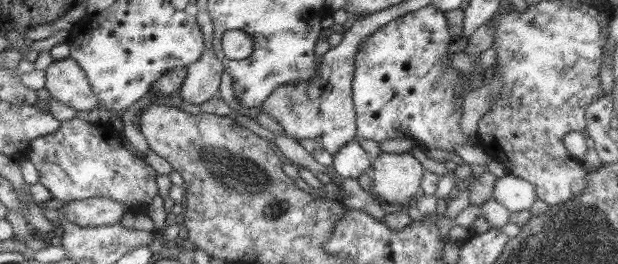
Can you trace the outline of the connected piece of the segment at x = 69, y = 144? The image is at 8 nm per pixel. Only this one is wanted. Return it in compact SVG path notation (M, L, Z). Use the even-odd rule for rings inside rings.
M74 118L62 122L55 133L36 137L27 147L26 155L39 173L40 185L43 185L52 198L66 203L89 198L108 198L122 204L128 212L139 213L140 204L150 204L157 193L154 181L157 173L142 158L132 155L122 144L120 145L119 137L116 135L119 134L114 130L101 131L98 124L92 125Z

